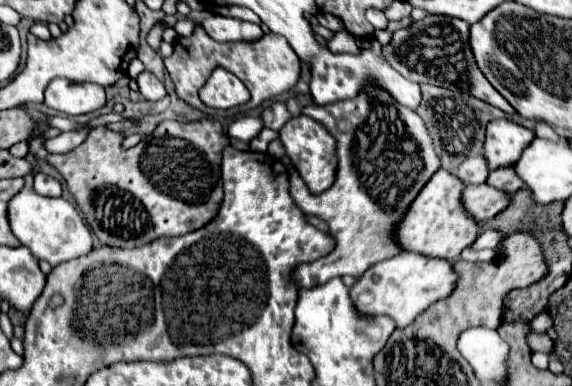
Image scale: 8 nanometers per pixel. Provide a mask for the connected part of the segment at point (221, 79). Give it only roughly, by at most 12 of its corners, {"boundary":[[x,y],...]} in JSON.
{"boundary":[[222,68],[198,96],[210,108],[234,108],[250,100],[246,86]]}

